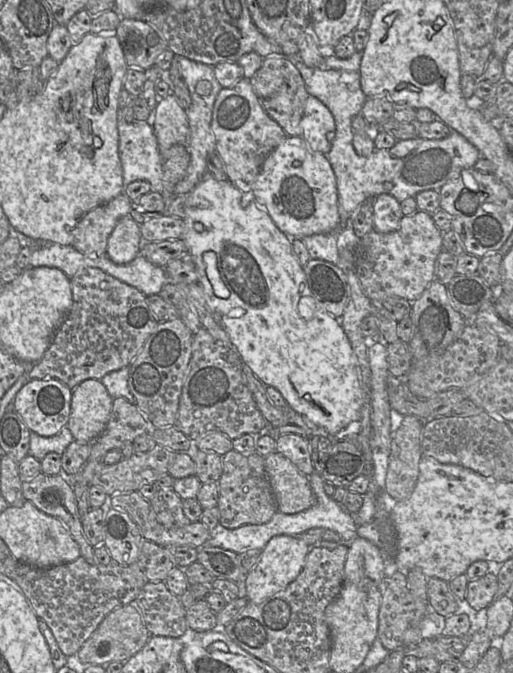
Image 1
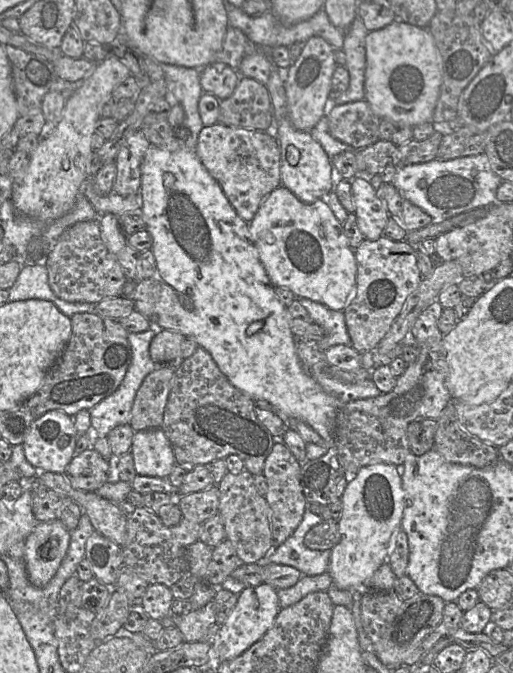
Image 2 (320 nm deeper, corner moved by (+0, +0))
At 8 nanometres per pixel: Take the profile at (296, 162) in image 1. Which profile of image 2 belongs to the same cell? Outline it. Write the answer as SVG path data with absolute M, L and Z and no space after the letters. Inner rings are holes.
M280 185L264 200L249 223L249 231L260 261L275 288L287 288L298 299L310 299L335 311L343 311L354 298L357 276L354 249L350 247L344 234L343 224L322 199L310 204L304 203Z

